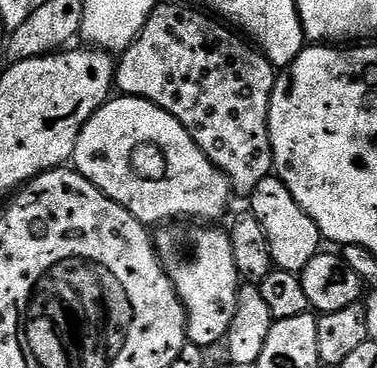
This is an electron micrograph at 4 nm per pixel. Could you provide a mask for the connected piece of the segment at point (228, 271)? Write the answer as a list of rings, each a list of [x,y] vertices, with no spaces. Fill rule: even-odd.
[[[171,221],[153,232],[154,252],[158,255],[164,273],[172,281],[178,299],[186,311],[186,338],[197,347],[207,347],[225,340],[232,325],[232,317],[238,304],[240,280],[232,261],[230,237],[225,230],[217,231],[214,225],[199,225],[194,221]]]

